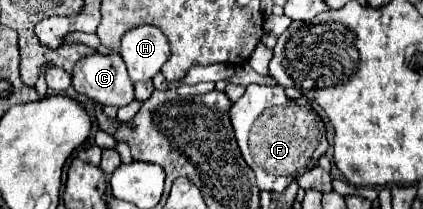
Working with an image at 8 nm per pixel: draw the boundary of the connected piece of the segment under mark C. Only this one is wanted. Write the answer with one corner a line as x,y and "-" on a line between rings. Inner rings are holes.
96,52
80,58
72,72
72,86
78,94
116,108
128,106
134,100
134,86
128,78
126,64
116,52
108,56

